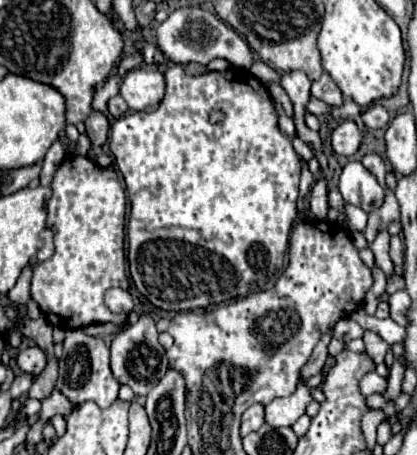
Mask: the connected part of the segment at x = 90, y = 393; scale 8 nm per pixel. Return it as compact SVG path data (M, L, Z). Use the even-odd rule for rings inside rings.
M77 328L77 330L65 330L63 354L59 358L59 380L57 380L57 388L73 404L81 404L81 402L93 400L101 408L111 406L117 400L119 382L115 380L115 376L111 372L109 358L111 358L111 352L109 352L109 346L105 344L105 340L89 336L81 328Z

